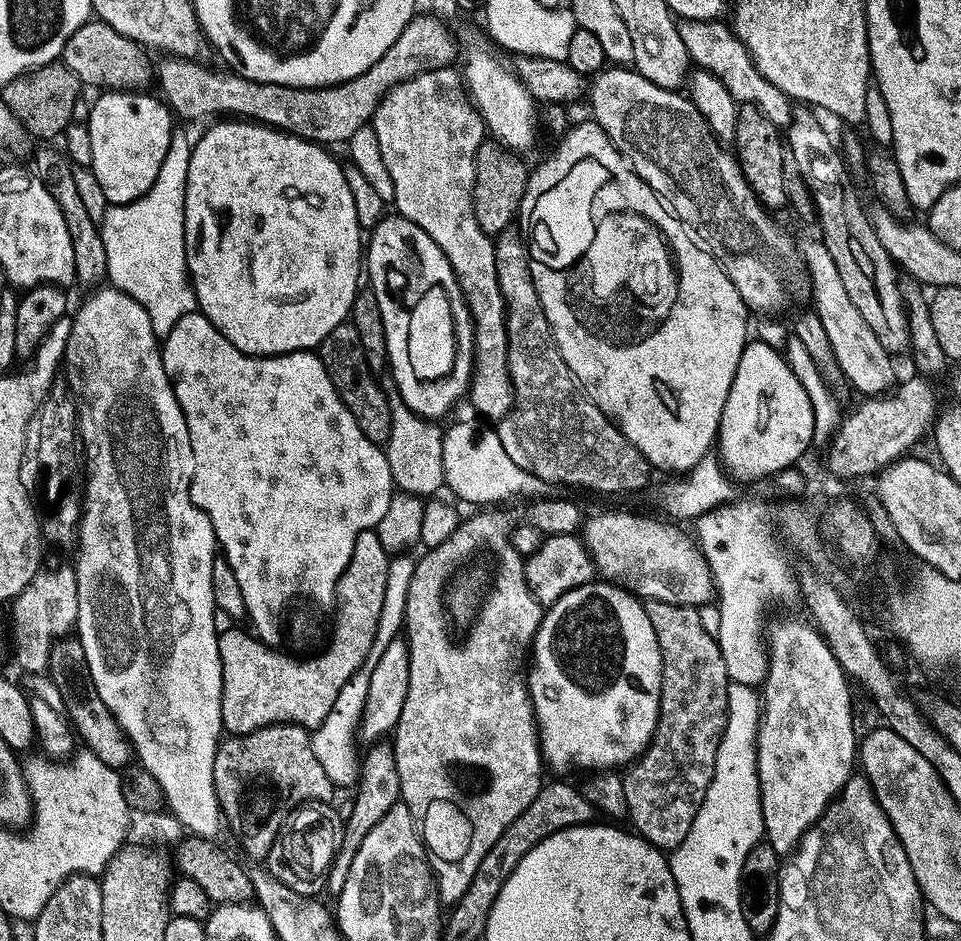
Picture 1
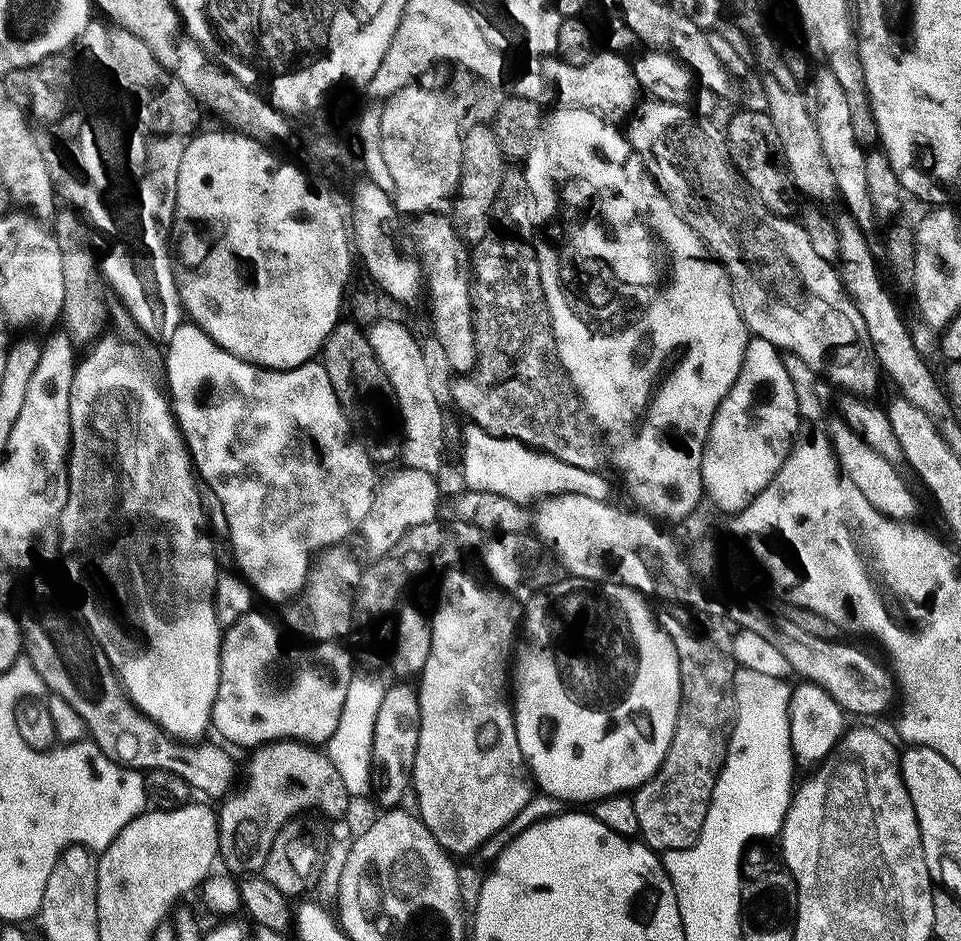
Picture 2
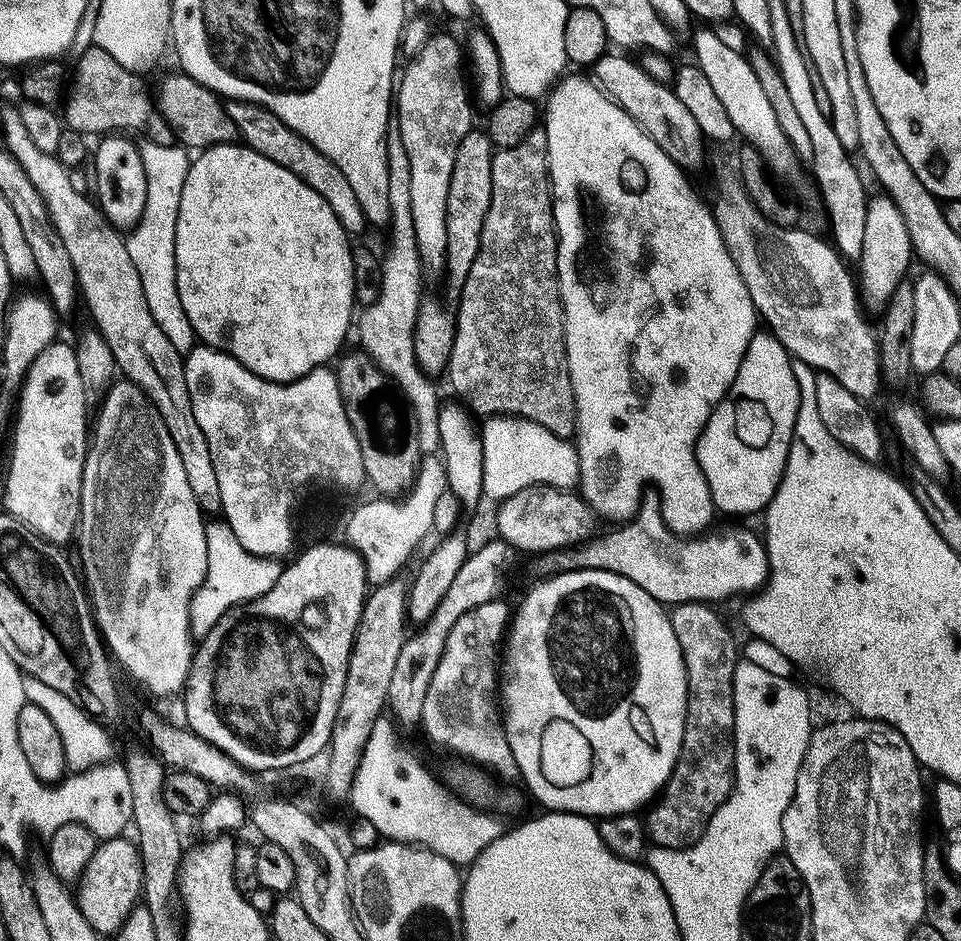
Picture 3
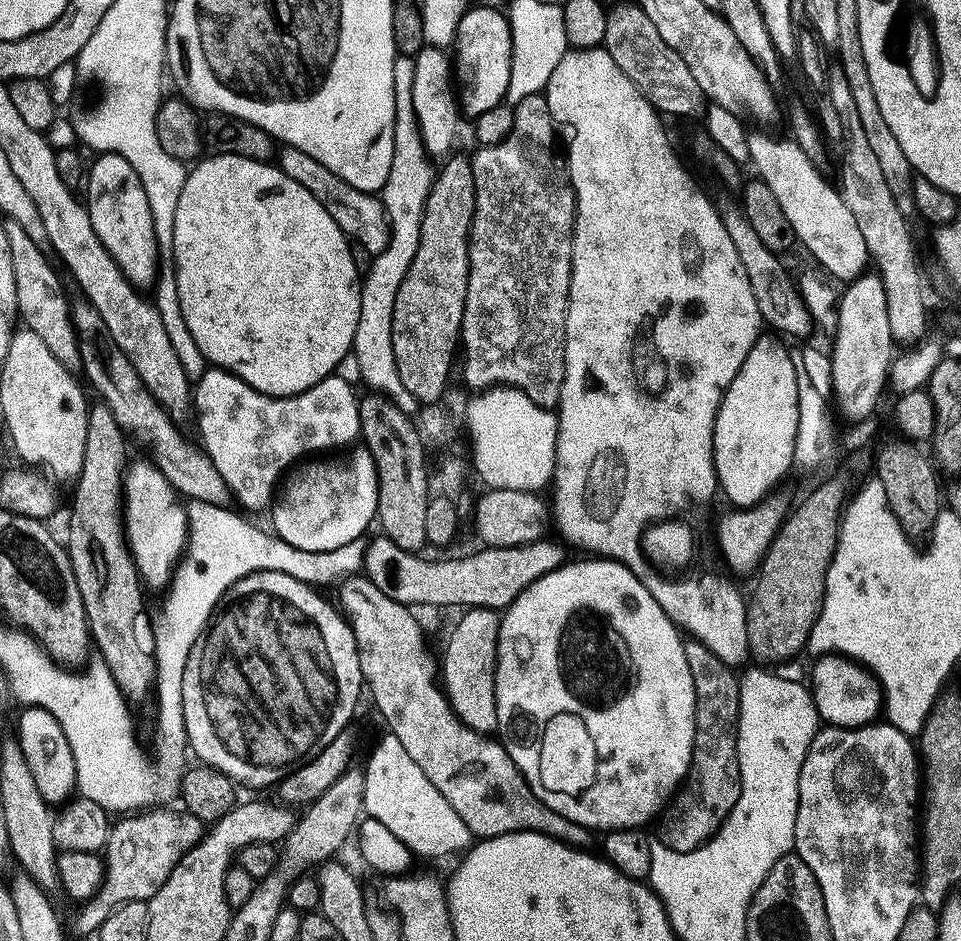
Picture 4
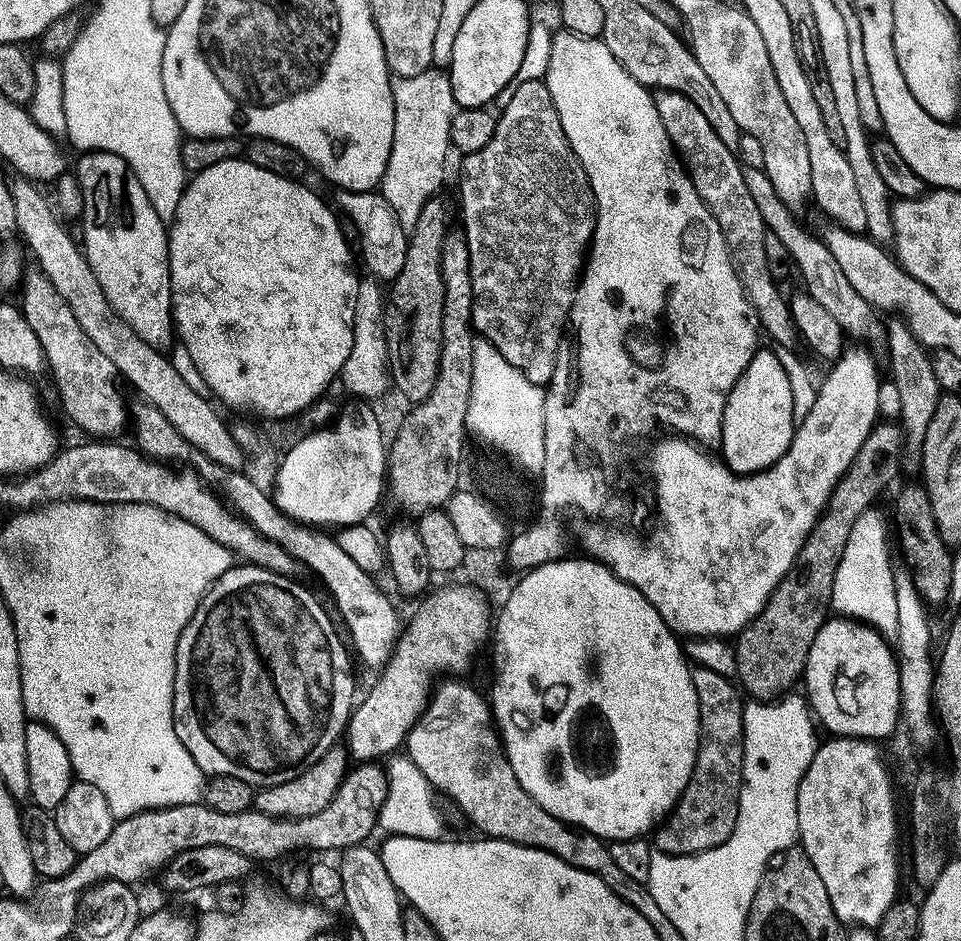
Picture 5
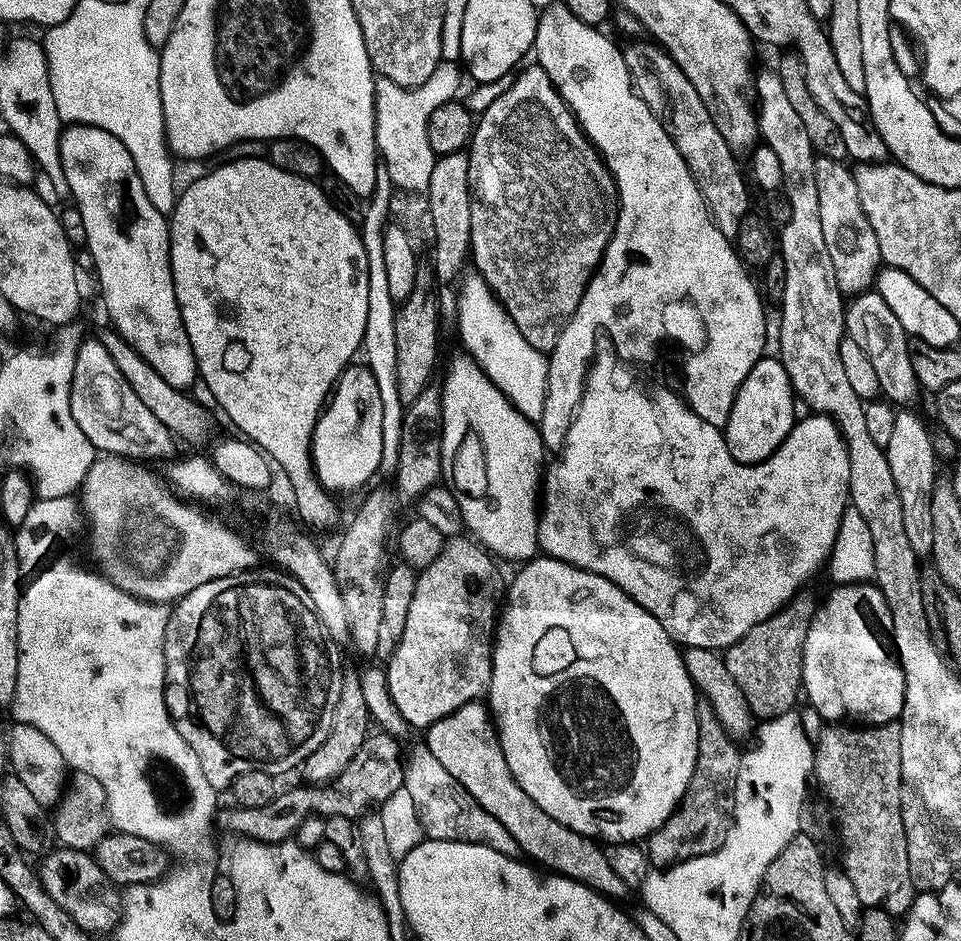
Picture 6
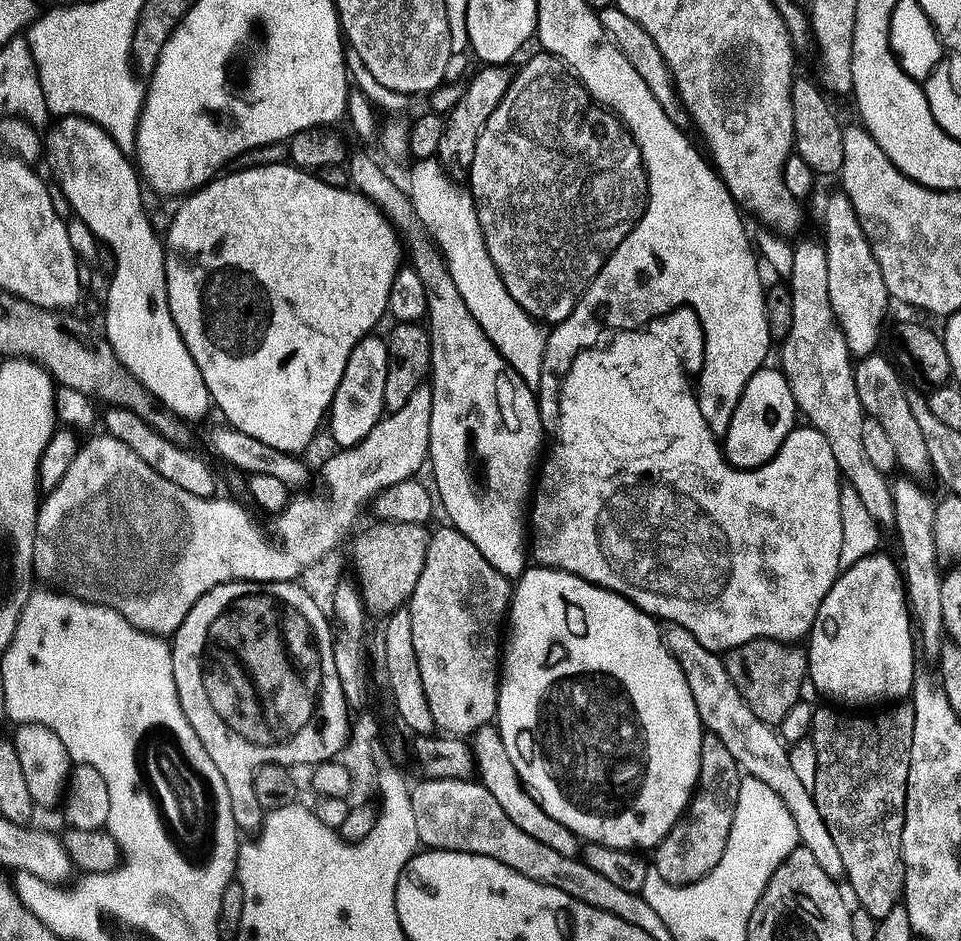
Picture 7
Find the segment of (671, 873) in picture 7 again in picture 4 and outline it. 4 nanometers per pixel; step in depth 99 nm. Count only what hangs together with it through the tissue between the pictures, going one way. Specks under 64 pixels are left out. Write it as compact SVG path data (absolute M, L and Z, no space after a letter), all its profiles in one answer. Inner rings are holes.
M689 639L684 649L696 687L694 754L688 777L658 820L659 843L675 852L693 852L703 848L724 827L734 806L738 806L738 798L742 798L742 770L738 754L741 677L714 658L714 654L710 654L710 650L697 640Z

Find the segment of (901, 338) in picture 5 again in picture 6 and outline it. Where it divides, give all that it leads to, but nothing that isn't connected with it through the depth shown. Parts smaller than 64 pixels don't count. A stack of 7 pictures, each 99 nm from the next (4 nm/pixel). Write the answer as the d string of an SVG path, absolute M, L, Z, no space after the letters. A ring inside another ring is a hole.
M904 410L897 415L894 434L890 437L890 446L886 449L890 470L894 473L894 483L898 486L898 499L902 502L902 519L906 522L906 534L910 537L910 547L914 554L921 558L931 557L934 550L934 490L938 483L936 477L936 462L938 455L934 446L934 433L928 429L928 424L920 416L915 416L912 410Z

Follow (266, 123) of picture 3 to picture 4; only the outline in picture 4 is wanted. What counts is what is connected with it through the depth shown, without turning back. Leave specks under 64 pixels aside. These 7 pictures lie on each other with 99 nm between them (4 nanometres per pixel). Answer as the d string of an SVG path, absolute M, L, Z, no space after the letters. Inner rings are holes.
M281 147L278 152L278 164L287 176L294 178L294 182L298 182L298 186L310 190L310 194L314 194L314 198L322 202L330 218L338 222L338 226L349 241L366 246L366 250L370 250L373 258L388 249L392 227L388 221L388 212L384 209L384 201L379 195L354 190L350 182L342 182L338 174L330 174L330 170L322 166L322 162L310 158L310 154L302 154L302 150L297 148Z

